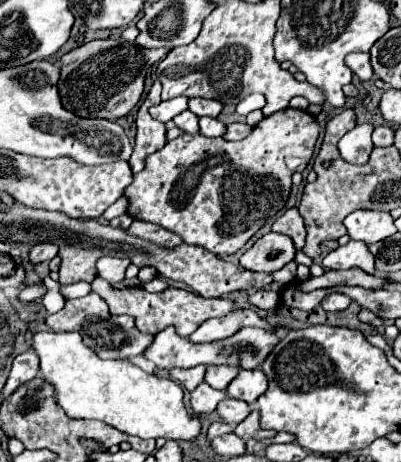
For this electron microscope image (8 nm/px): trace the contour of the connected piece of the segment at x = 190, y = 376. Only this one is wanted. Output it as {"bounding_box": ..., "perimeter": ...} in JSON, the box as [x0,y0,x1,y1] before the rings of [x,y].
{"bounding_box":[171,365,205,391],"perimeter":[[[205,365],[191,369],[171,369],[171,379],[183,385],[187,391],[193,391],[199,383],[203,383],[203,375],[205,375]]]}

